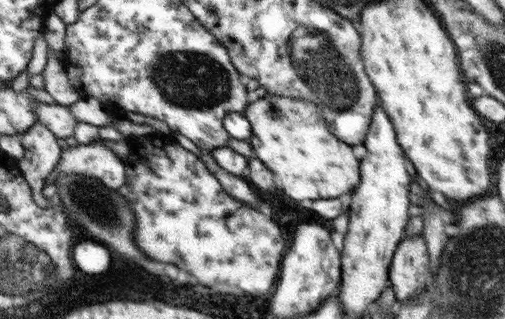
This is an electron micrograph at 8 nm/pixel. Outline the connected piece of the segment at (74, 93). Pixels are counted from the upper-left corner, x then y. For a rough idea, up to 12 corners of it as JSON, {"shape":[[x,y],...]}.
{"shape":[[50,47],[43,75],[58,104],[73,106],[84,93],[73,84],[65,61]]}

